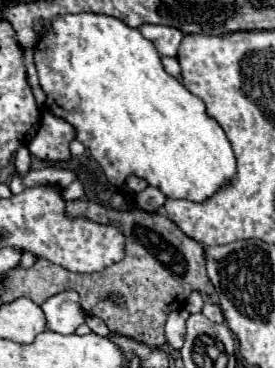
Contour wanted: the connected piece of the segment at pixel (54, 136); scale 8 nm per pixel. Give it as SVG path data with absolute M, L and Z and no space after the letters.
M44 111L40 129L32 137L32 143L28 143L28 149L34 157L42 161L68 161L70 159L70 141L76 139L74 127L52 115L50 111Z

